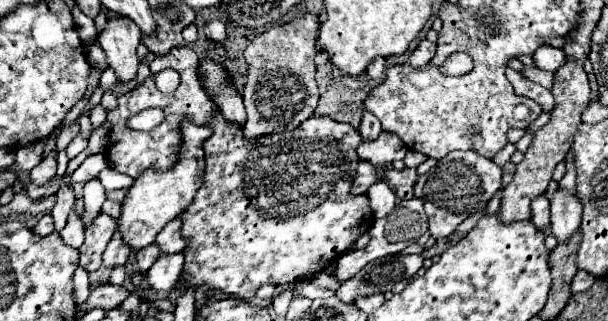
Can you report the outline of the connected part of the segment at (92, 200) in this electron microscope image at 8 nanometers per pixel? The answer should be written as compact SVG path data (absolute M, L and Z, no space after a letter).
M98 178L86 182L84 186L84 216L82 222L84 226L90 224L90 220L98 218L98 214L102 214L102 202L106 200L104 196L104 186L100 184Z

